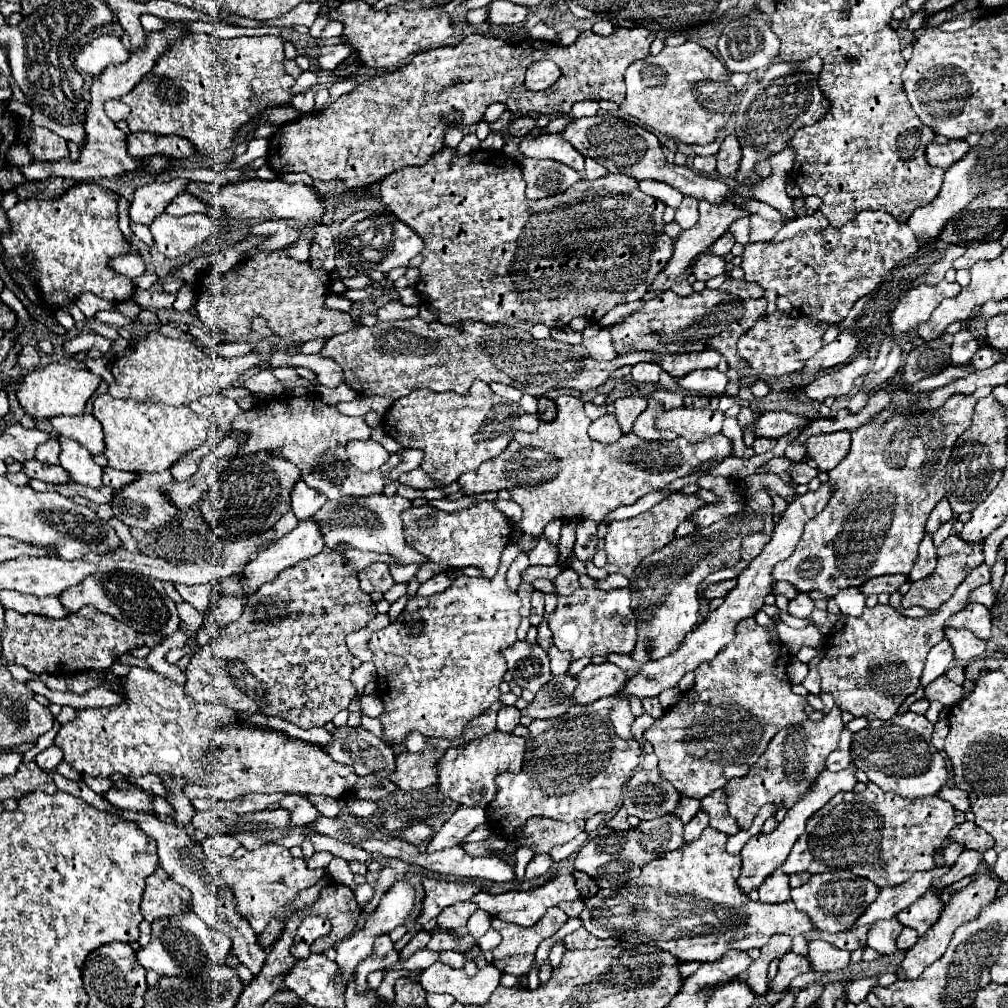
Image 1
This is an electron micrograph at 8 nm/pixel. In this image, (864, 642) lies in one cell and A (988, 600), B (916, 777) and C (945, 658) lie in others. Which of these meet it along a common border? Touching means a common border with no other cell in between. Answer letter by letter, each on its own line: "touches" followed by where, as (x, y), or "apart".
A: touches (975, 588)
B: touches (882, 719)
C: touches (926, 659)

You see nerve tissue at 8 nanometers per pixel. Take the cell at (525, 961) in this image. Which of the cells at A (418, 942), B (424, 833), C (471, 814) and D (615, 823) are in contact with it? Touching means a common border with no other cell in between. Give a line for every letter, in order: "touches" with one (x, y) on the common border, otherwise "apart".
A: apart
B: apart
C: apart
D: apart

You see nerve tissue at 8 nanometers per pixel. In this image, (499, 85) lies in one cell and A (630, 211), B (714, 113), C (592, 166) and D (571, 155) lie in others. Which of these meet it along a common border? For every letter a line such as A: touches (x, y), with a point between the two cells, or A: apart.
A: touches (411, 165)
B: touches (624, 77)
C: apart
D: apart

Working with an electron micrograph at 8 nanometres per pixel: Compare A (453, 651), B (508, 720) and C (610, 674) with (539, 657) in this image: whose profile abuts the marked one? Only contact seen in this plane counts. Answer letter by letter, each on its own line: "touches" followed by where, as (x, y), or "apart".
A: touches (503, 654)
B: apart
C: apart

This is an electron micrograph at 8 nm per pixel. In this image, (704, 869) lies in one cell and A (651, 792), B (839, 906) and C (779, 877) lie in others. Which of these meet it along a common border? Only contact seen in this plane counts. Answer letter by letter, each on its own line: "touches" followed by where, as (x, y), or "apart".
A: apart
B: touches (804, 912)
C: touches (773, 903)

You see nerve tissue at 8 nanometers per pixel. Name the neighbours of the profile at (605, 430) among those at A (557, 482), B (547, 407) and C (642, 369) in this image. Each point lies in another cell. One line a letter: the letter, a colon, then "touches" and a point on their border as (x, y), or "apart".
A: touches (600, 441)
B: apart
C: apart

